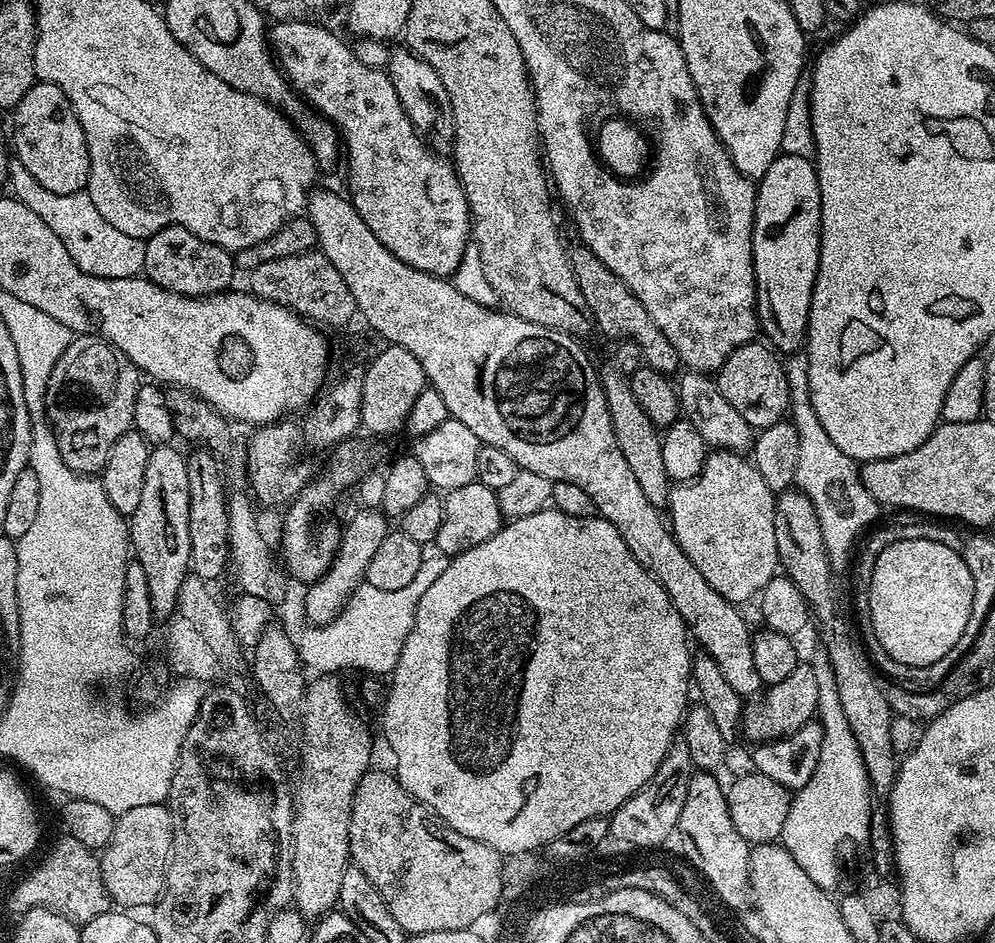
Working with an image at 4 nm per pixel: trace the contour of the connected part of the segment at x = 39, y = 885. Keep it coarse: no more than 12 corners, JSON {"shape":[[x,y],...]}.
{"shape":[[61,836],[13,886],[15,914],[83,926],[110,908],[100,857]]}

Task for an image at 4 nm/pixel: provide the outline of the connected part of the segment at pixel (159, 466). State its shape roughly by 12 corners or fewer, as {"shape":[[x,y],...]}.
{"shape":[[176,446],[148,453],[130,552],[158,618],[190,575],[190,474]]}

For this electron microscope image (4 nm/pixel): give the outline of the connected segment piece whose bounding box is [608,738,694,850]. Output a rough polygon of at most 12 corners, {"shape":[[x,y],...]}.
{"shape":[[673,740],[654,778],[608,821],[611,839],[656,850],[679,829],[694,765]]}

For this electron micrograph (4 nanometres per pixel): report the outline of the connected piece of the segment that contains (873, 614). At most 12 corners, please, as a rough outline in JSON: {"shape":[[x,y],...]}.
{"shape":[[926,538],[882,550],[866,616],[896,660],[952,648],[974,578]]}

